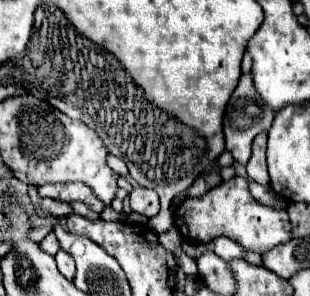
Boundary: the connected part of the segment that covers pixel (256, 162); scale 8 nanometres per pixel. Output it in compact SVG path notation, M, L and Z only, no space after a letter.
M261 133L253 141L253 153L251 153L251 159L247 163L247 177L251 181L261 183L261 185L269 185L265 149L267 149L267 133Z

